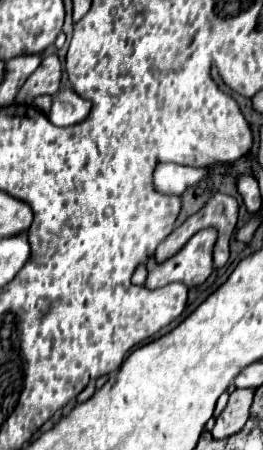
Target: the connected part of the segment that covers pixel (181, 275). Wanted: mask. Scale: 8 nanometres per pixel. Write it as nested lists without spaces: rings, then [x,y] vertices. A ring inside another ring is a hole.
[[[205,228],[195,234],[185,248],[169,258],[163,264],[151,260],[147,264],[149,278],[145,282],[147,288],[155,290],[171,282],[183,282],[185,286],[203,284],[213,272],[213,246],[217,239],[214,228]]]

